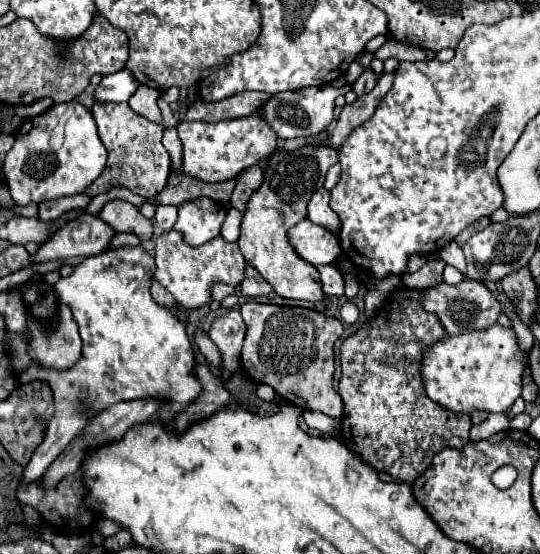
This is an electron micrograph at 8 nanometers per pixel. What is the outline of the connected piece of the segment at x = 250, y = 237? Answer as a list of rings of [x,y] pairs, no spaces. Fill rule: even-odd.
[[[317,146],[315,150],[277,150],[271,154],[265,170],[263,170],[263,184],[257,188],[247,202],[247,210],[243,214],[243,224],[241,224],[241,236],[237,240],[241,254],[247,258],[247,262],[257,268],[257,272],[275,288],[275,292],[283,298],[297,298],[297,300],[309,300],[309,302],[319,302],[323,300],[323,290],[319,282],[319,272],[315,266],[307,264],[295,248],[291,248],[291,242],[287,240],[287,232],[293,228],[293,224],[299,224],[299,220],[307,218],[307,202],[311,196],[323,188],[325,174],[331,164],[337,162],[337,152],[331,150],[329,146]]]

